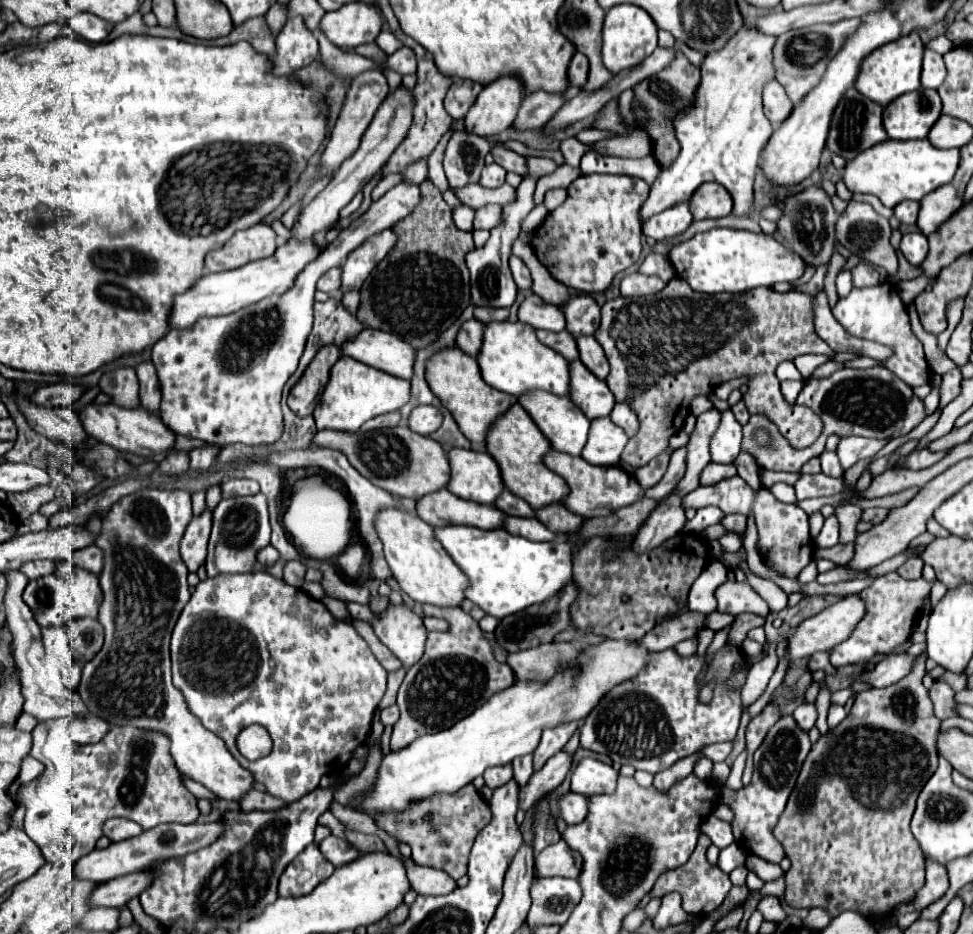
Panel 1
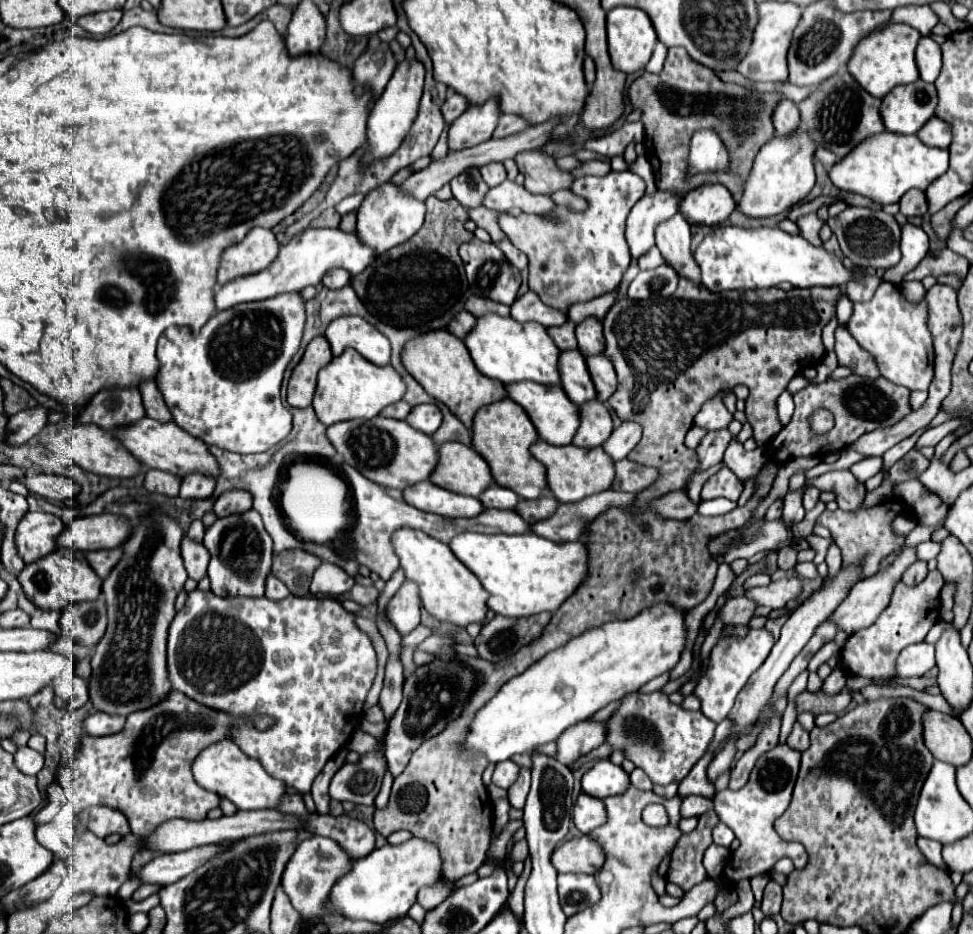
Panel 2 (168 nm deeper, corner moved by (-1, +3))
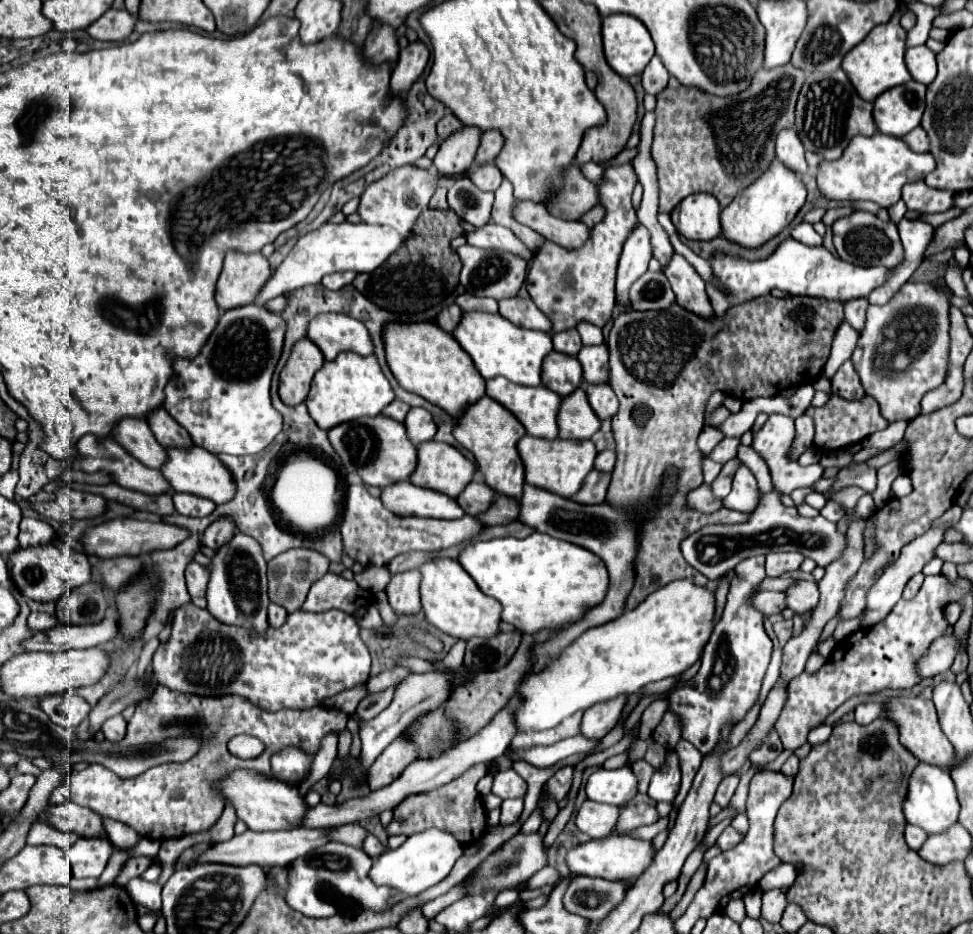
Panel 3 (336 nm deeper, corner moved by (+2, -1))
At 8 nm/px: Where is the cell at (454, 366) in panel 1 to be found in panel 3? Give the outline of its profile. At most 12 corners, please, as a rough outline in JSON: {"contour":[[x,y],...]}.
{"contour":[[390,323],[404,389],[460,419],[486,395],[474,361],[436,323]]}

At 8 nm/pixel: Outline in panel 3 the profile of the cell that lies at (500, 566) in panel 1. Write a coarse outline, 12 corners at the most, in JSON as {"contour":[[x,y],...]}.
{"contour":[[532,533],[472,543],[458,563],[526,635],[608,591],[584,547]]}

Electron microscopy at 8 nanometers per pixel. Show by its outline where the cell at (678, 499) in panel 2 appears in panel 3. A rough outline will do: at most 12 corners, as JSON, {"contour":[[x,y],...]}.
{"contour":[[702,483],[686,497],[686,507],[698,513],[714,513],[722,501]]}

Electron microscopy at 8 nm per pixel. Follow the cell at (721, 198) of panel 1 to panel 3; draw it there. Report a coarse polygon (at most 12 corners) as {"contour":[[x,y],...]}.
{"contour":[[710,193],[688,195],[670,213],[686,239],[722,233],[720,203]]}

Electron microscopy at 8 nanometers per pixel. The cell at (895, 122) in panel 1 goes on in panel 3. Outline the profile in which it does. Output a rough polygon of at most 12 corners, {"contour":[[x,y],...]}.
{"contour":[[926,85],[884,91],[874,101],[880,133],[904,137],[920,125]]}

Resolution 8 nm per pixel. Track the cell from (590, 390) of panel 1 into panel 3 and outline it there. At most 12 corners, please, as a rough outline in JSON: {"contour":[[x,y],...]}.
{"contour":[[552,351],[542,385],[568,397],[582,385],[580,361]]}

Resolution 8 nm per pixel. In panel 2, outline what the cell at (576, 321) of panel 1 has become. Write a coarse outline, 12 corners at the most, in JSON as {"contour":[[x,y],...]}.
{"contour":[[587,319],[577,325],[579,351],[585,357],[605,351],[601,323]]}

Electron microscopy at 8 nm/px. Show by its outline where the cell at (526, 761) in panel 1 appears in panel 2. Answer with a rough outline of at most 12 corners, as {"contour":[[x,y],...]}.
{"contour":[[521,769],[519,779],[509,787],[509,803],[523,809],[531,773]]}

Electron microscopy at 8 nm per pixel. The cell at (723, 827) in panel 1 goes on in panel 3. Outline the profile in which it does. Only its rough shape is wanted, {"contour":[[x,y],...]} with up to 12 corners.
{"contour":[[734,827],[720,833],[716,845],[722,851],[732,849],[742,841]]}

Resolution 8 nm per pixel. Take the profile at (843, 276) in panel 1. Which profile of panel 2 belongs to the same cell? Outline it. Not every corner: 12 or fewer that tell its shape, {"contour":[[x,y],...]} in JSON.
{"contour":[[843,295],[837,303],[839,327],[847,327],[853,303]]}

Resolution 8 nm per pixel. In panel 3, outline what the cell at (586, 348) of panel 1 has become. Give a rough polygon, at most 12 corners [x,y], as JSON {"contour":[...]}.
{"contour":[[582,383],[594,413],[612,419],[618,399],[608,383]]}

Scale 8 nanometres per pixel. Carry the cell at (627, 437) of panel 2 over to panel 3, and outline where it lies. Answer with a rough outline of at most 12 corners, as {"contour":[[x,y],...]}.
{"contour":[[604,449],[596,457],[596,469],[610,473],[616,465],[616,451]]}

